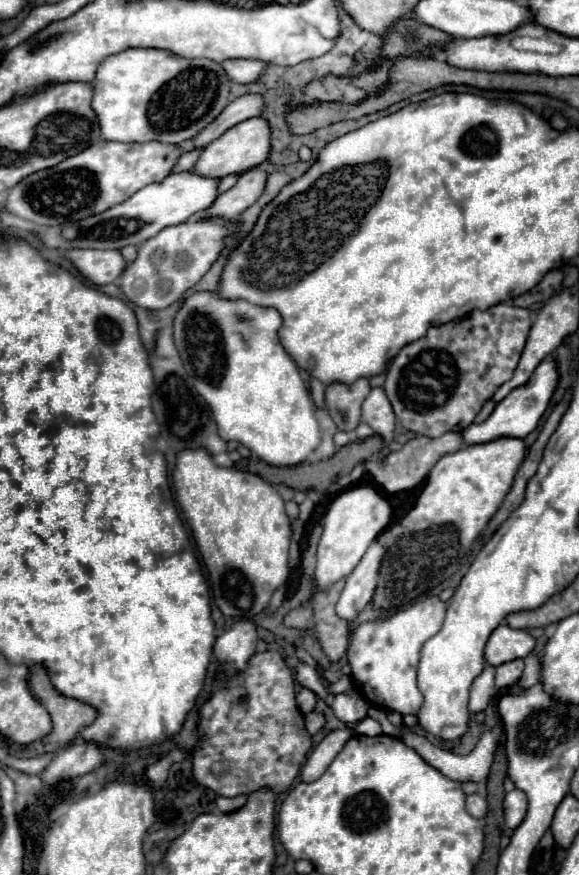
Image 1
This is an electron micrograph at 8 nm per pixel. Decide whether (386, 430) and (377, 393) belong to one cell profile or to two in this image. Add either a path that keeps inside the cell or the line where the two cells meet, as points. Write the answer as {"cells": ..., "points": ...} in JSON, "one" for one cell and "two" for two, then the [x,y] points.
{"cells":"one","points":[[385,407]]}

